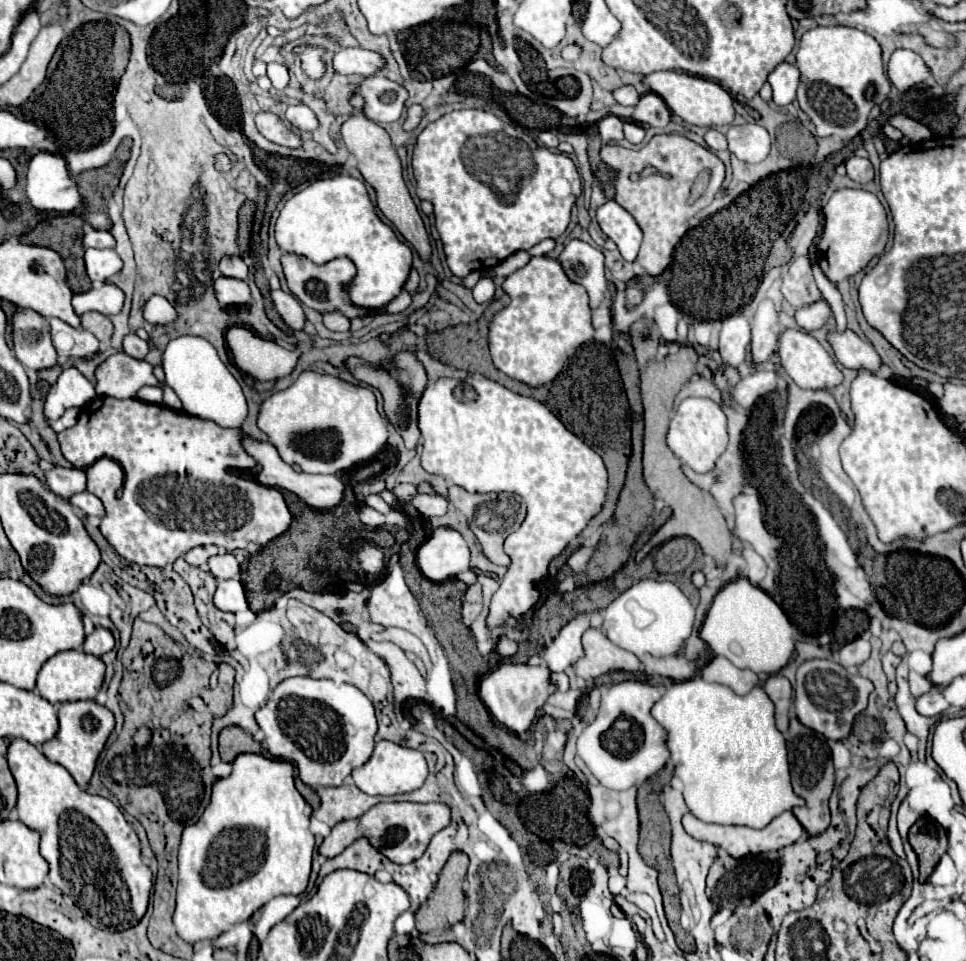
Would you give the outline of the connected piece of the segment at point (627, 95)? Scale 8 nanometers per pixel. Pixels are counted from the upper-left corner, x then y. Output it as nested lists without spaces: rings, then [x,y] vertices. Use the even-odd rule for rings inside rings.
[[[620,86],[618,90],[612,92],[612,96],[622,106],[636,106],[640,100],[640,94],[634,90],[634,86]]]

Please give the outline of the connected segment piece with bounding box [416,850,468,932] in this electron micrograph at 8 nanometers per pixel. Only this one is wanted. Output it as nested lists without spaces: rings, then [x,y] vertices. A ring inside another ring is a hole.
[[[460,850],[452,852],[444,864],[432,896],[416,910],[418,932],[446,930],[464,918],[462,880],[466,876],[468,856]]]

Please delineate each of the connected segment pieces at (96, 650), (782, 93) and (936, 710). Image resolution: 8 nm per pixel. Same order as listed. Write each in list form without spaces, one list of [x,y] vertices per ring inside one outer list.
[[[96,626],[92,634],[86,636],[84,640],[84,652],[88,654],[94,654],[94,656],[102,656],[106,652],[110,652],[114,648],[114,636],[108,628],[102,628],[102,626]]]
[[[780,62],[768,76],[768,82],[774,90],[774,102],[778,106],[790,104],[796,98],[796,88],[798,88],[798,80],[800,80],[800,72],[796,66],[788,64],[788,62]]]
[[[932,690],[932,692],[928,692],[916,700],[916,710],[922,716],[940,716],[946,712],[948,706],[950,704],[944,700],[944,696],[938,690]]]

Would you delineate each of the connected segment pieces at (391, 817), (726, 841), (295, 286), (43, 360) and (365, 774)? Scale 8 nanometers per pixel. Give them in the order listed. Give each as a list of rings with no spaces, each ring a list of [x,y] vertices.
[[[380,802],[376,806],[372,806],[368,812],[364,812],[358,818],[352,820],[342,820],[340,824],[336,824],[330,832],[330,836],[324,838],[322,846],[318,848],[318,852],[326,858],[334,858],[338,856],[348,844],[352,844],[352,840],[366,836],[372,846],[380,848],[384,852],[384,856],[388,856],[392,862],[396,864],[408,864],[412,860],[418,860],[428,844],[430,838],[440,832],[442,828],[446,828],[450,822],[450,810],[446,804],[414,804],[414,802]]]
[[[784,812],[780,816],[776,816],[766,828],[754,830],[754,828],[744,828],[744,826],[720,826],[720,824],[704,824],[702,820],[698,820],[692,814],[686,814],[682,820],[684,830],[700,842],[710,842],[716,848],[726,850],[732,858],[742,858],[746,854],[762,854],[762,852],[772,852],[772,850],[780,850],[784,846],[794,844],[798,838],[804,836],[804,830],[800,826],[800,822],[792,816],[792,812]]]
[[[282,256],[282,266],[284,266],[284,274],[286,274],[286,284],[290,288],[290,292],[304,304],[304,306],[310,306],[314,310],[318,310],[320,314],[326,314],[326,312],[340,312],[342,316],[346,318],[360,318],[360,316],[366,316],[368,310],[366,308],[360,308],[356,306],[352,300],[350,300],[350,294],[348,294],[348,286],[352,284],[354,276],[356,276],[356,266],[350,258],[342,256],[342,258],[334,258],[330,262],[326,262],[324,266],[318,266],[314,262],[310,262],[308,258],[304,256]]]
[[[20,308],[12,320],[12,352],[24,368],[46,370],[56,366],[56,348],[50,340],[48,320],[30,310]]]
[[[380,740],[376,744],[370,760],[366,764],[362,764],[360,768],[352,770],[352,780],[366,794],[392,796],[392,794],[404,794],[404,792],[412,792],[412,790],[420,788],[426,780],[426,774],[428,774],[428,766],[426,766],[422,752],[398,746],[388,740]]]

